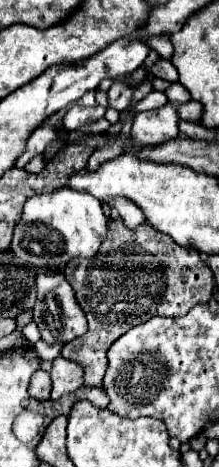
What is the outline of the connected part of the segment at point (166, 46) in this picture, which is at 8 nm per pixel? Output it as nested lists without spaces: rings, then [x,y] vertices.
[[[160,35],[148,41],[148,45],[156,51],[162,59],[170,59],[172,57],[172,43],[168,39],[168,35]]]

